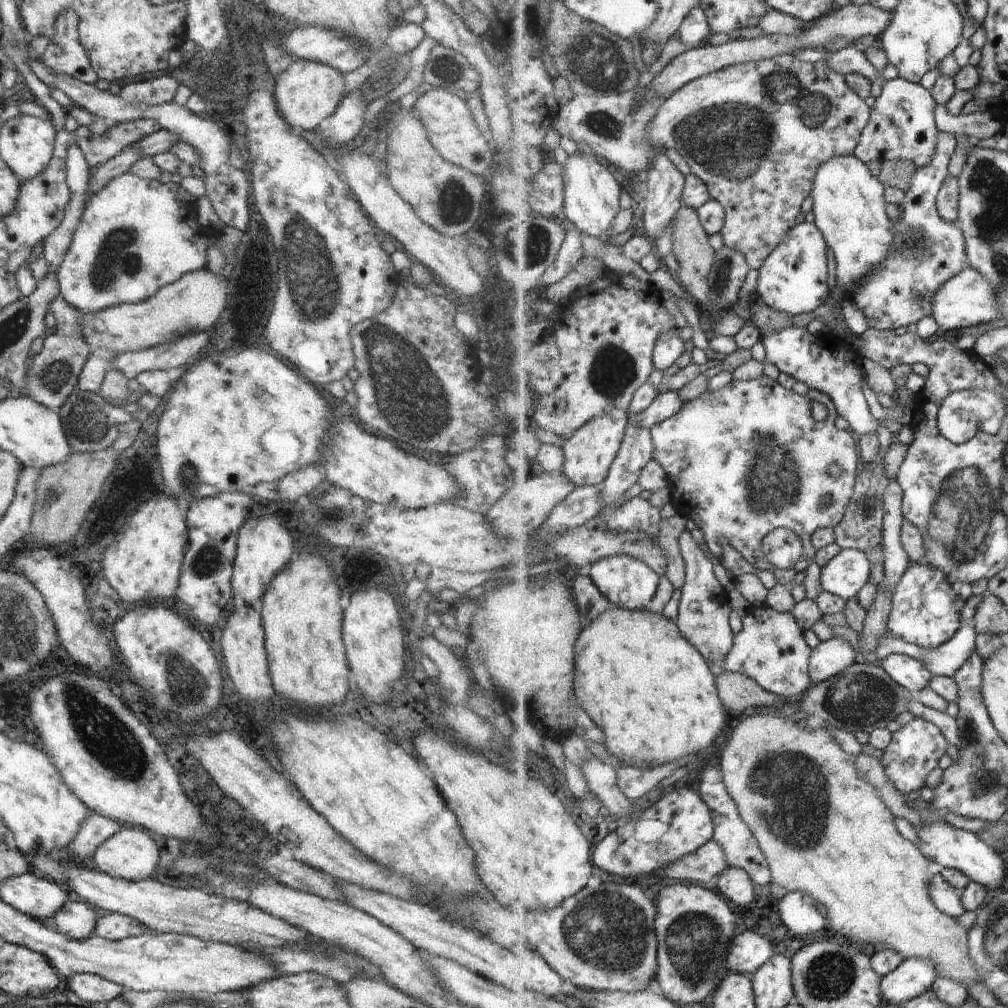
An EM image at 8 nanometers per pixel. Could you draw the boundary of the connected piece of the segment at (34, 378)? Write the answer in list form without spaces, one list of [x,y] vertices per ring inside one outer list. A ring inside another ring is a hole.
[[[59,294],[49,304],[49,310],[56,318],[56,334],[44,336],[41,339],[35,357],[28,363],[26,386],[24,386],[28,394],[24,396],[51,409],[60,408],[72,394],[72,390],[78,387],[82,367],[91,348],[84,340],[82,330],[80,330],[80,320],[82,320],[83,314],[78,308],[70,306]]]

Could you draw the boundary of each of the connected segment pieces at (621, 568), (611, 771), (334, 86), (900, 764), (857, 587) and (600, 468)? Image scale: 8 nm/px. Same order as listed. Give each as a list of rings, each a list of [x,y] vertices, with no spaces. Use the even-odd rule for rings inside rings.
[[[628,554],[604,558],[604,560],[596,562],[593,564],[590,576],[604,596],[610,599],[610,602],[620,608],[630,610],[647,609],[652,600],[656,598],[662,580],[661,574],[658,574],[652,566],[648,566],[646,562],[642,562],[638,558],[632,558]]]
[[[594,756],[584,764],[582,773],[588,782],[588,788],[602,799],[608,814],[610,812],[620,814],[620,817],[626,821],[639,815],[634,810],[632,801],[620,788],[618,769],[616,770],[614,765]]]
[[[294,59],[292,66],[275,77],[274,100],[278,114],[295,130],[308,136],[328,116],[332,116],[344,95],[344,76],[328,64]]]
[[[916,717],[910,724],[907,724],[893,733],[893,741],[884,751],[882,762],[886,767],[888,778],[902,794],[910,794],[931,784],[930,778],[934,770],[939,768],[940,760],[948,752],[949,740],[944,731],[929,720]]]
[[[843,549],[826,568],[822,582],[826,591],[850,601],[862,592],[872,578],[872,561],[858,549]]]
[[[614,410],[606,416],[592,418],[584,428],[567,439],[563,447],[566,455],[564,473],[574,484],[578,484],[578,487],[596,486],[596,484],[603,486],[624,444],[631,417],[626,410]]]

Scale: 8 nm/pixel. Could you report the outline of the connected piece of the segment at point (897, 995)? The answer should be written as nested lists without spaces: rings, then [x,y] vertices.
[[[910,958],[900,968],[882,977],[882,996],[888,1005],[903,1007],[934,988],[938,966],[926,958]]]

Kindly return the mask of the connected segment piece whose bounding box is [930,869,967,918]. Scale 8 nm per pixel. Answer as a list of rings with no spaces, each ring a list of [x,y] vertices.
[[[939,871],[934,880],[932,880],[932,898],[934,898],[934,904],[950,914],[952,918],[960,918],[966,914],[966,908],[963,902],[964,891],[958,890],[955,886],[952,886],[946,877]]]

